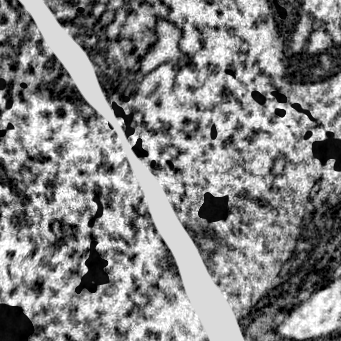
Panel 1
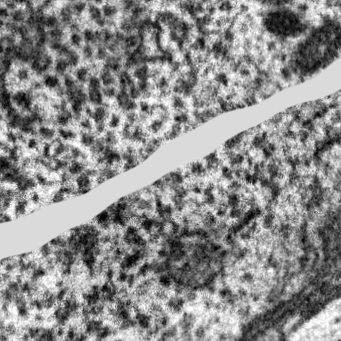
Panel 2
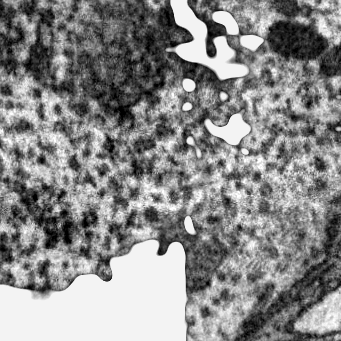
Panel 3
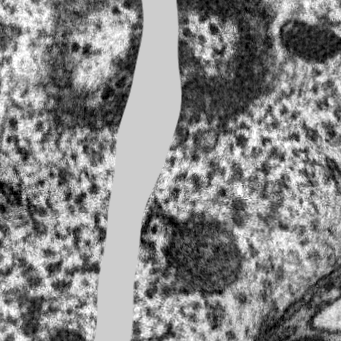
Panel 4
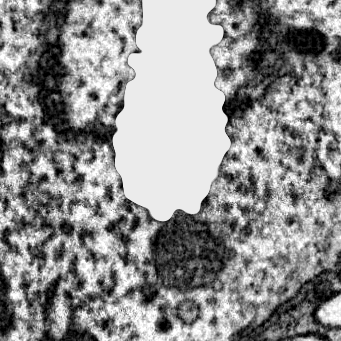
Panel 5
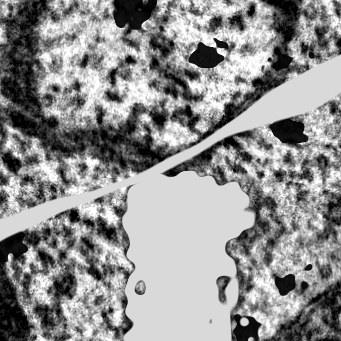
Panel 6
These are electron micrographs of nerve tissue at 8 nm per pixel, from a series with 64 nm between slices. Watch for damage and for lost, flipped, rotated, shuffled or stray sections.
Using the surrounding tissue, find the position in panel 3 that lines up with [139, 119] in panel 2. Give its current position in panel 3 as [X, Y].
[143, 129]

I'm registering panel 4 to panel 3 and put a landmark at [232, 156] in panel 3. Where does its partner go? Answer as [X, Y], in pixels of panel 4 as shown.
[247, 157]

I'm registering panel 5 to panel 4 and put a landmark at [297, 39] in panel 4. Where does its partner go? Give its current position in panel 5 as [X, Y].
[286, 38]

